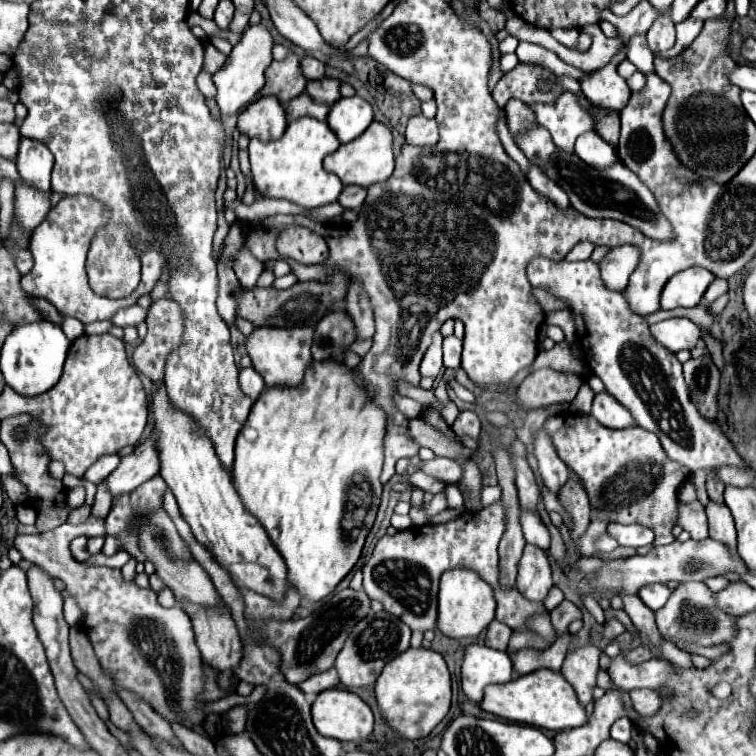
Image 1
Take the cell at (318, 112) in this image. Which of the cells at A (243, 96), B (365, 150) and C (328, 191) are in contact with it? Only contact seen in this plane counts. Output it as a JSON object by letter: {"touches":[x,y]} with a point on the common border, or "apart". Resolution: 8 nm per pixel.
{"A":"apart","B":"apart","C":{"touches":[307,116]}}

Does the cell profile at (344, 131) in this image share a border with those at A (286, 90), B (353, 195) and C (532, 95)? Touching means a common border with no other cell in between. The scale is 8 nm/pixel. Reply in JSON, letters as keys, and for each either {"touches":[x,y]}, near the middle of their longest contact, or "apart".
{"A":"apart","B":"apart","C":"apart"}

